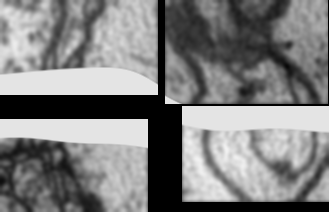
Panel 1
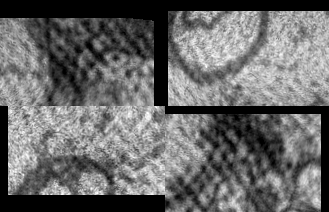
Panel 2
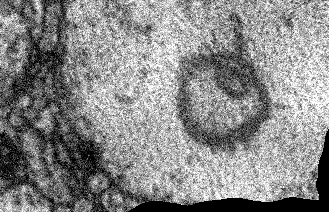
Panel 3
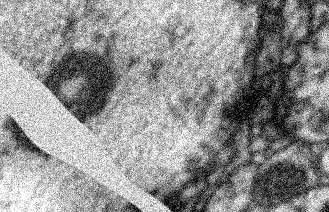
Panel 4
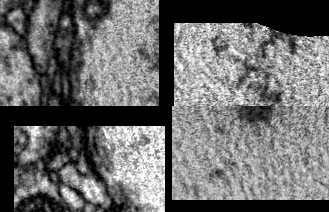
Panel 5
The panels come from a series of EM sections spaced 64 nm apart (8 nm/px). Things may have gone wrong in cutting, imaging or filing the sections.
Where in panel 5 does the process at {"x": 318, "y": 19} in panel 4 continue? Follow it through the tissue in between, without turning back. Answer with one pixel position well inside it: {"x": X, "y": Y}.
{"x": 15, "y": 18}

